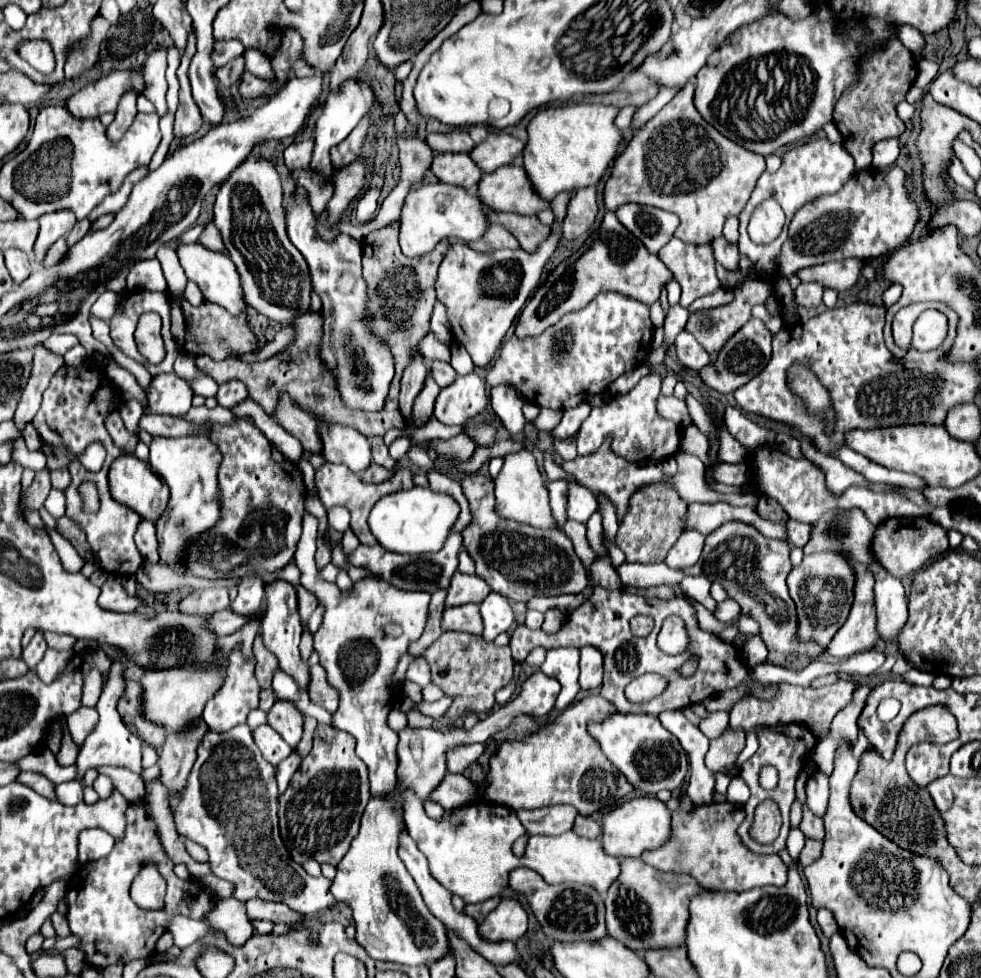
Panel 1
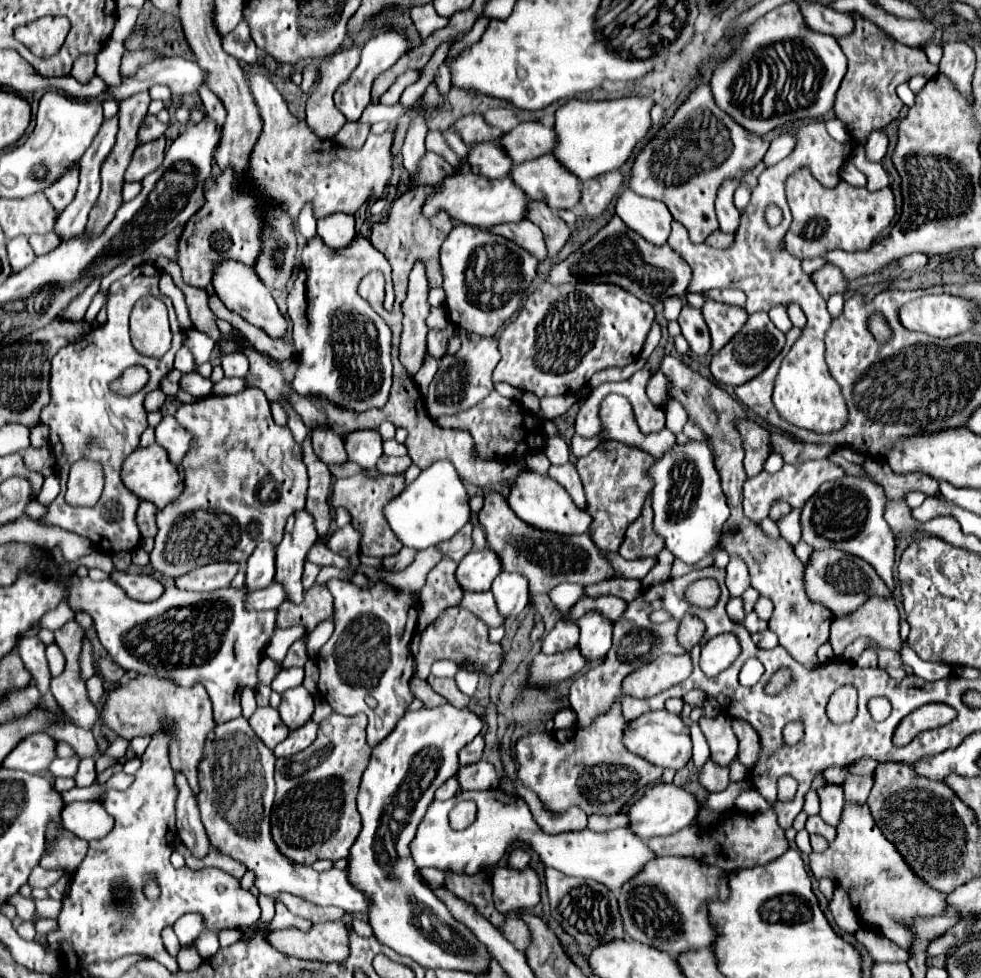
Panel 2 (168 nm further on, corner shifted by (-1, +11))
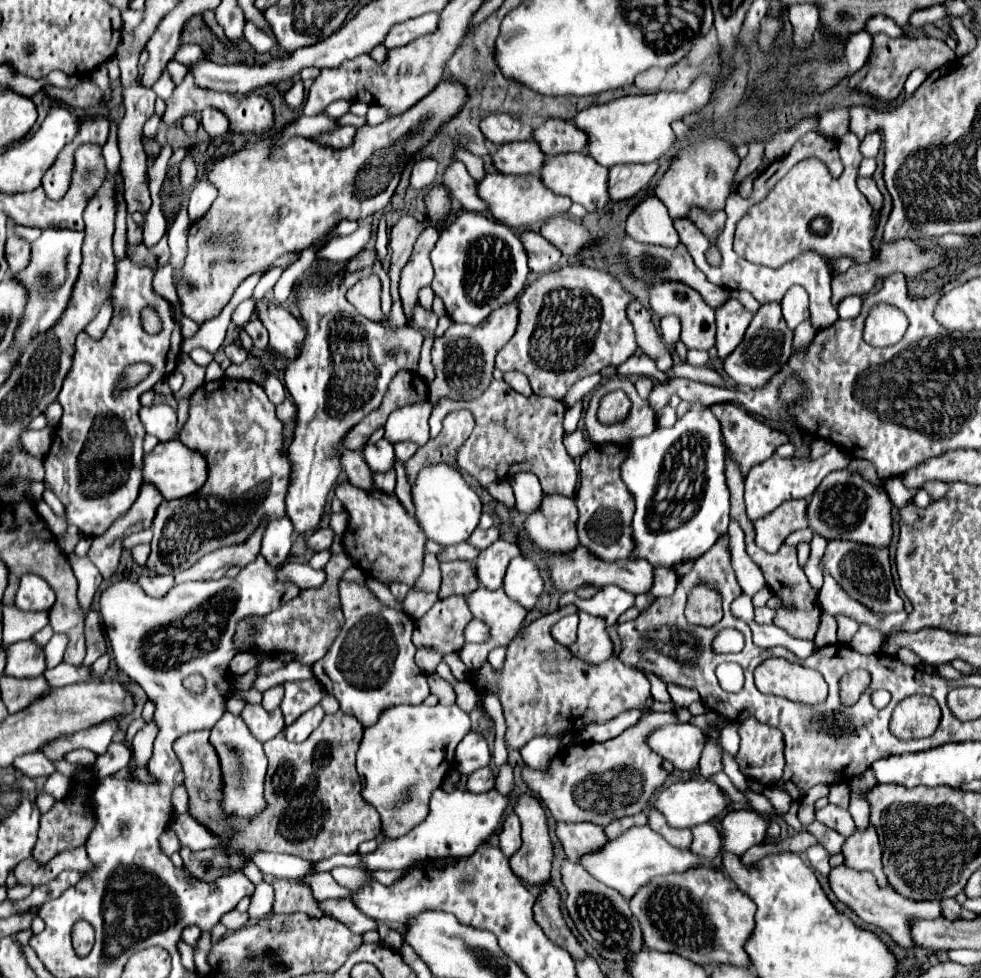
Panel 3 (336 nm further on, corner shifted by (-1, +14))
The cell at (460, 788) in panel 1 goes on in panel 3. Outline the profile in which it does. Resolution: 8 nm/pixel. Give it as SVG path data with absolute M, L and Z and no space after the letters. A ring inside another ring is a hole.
M481 768L475 770L469 780L467 780L467 790L481 794L481 792L489 792L495 788L495 774L491 772L491 768Z

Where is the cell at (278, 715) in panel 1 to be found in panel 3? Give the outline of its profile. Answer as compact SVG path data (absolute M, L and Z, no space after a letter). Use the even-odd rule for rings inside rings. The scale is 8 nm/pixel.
M295 680L285 684L285 698L281 702L281 710L285 716L285 724L293 724L301 714L317 706L323 698L325 690L319 680Z

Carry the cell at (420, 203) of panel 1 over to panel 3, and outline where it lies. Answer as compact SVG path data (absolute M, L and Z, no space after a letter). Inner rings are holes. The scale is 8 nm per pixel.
M487 174L479 182L481 198L489 204L489 210L495 220L509 228L521 228L521 226L537 226L549 220L555 214L563 214L573 204L567 196L551 192L541 176L505 176L505 174Z

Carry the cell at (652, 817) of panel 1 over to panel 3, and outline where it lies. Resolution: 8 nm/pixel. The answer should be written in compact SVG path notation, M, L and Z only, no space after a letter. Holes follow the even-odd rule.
M687 780L687 782L675 782L669 788L661 790L655 798L653 806L663 812L667 822L673 828L693 828L703 822L719 818L731 804L731 798L711 780Z

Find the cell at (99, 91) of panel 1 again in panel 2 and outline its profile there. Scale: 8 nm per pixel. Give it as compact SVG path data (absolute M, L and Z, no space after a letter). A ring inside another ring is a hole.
M181 57L157 59L137 67L137 71L131 75L123 75L119 85L107 87L105 95L121 103L131 95L145 91L153 85L167 85L173 97L183 97L195 93L197 87L203 83L203 79L205 71L201 71L195 61L187 61Z

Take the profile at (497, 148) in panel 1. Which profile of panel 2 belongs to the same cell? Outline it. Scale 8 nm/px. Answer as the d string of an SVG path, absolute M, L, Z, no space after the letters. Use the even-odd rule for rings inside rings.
M537 121L519 123L509 133L503 133L499 139L501 149L511 157L513 163L523 163L545 155L553 147L553 129L543 127Z

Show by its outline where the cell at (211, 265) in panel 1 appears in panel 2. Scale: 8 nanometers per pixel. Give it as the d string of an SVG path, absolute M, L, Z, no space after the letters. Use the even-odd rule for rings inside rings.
M223 261L213 269L213 289L217 293L217 297L223 301L223 305L241 315L245 321L249 321L255 327L261 327L265 333L269 333L271 337L283 337L287 331L287 321L281 317L269 289L261 283L261 279L257 277L257 273L253 271L251 265L239 263L239 261Z

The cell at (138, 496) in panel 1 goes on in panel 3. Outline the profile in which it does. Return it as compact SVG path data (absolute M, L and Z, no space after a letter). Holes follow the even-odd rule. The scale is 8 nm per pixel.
M179 440L171 442L159 442L157 448L145 456L145 468L143 468L143 480L151 482L159 488L163 498L185 498L189 494L195 494L201 490L201 486L207 480L207 460L201 452L187 448Z

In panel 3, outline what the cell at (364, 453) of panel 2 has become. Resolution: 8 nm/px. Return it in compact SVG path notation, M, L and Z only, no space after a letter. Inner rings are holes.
M381 438L375 446L365 446L365 460L373 472L389 472L395 464L395 450L393 444Z

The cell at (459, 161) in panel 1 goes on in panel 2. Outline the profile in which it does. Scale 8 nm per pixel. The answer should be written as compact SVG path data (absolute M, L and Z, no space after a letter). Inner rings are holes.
M477 143L477 145L469 147L467 165L469 165L471 173L483 175L489 179L505 177L509 173L509 169L513 167L511 159L495 143Z

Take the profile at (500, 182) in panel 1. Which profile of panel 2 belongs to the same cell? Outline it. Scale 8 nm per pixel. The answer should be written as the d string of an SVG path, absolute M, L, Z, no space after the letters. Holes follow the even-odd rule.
M551 155L515 165L509 177L529 199L545 201L553 211L573 209L579 203L581 181L563 171L561 163Z

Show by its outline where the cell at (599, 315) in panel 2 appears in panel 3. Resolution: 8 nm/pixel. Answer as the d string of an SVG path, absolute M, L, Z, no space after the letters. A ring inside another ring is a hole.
M567 266L557 268L539 276L533 284L525 286L519 296L521 316L515 336L503 346L497 354L497 368L501 372L519 370L527 374L533 392L537 396L565 396L565 392L583 376L601 372L607 366L619 366L637 350L635 332L627 320L625 308L633 300L629 292L607 272L585 268L585 266Z

